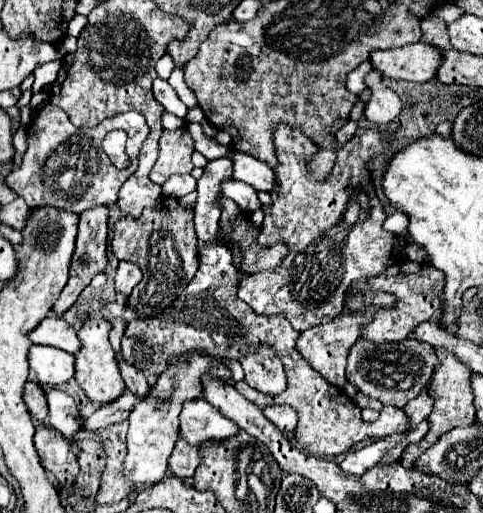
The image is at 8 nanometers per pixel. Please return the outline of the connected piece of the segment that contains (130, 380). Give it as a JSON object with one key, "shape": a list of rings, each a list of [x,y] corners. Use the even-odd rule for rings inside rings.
{"shape":[[[121,351],[115,353],[115,361],[117,361],[117,365],[119,365],[119,373],[121,373],[127,389],[133,391],[133,393],[137,393],[139,397],[147,397],[149,385],[147,385],[145,375],[143,375],[139,369],[135,369],[133,365],[129,365],[129,363],[123,359]]]}

